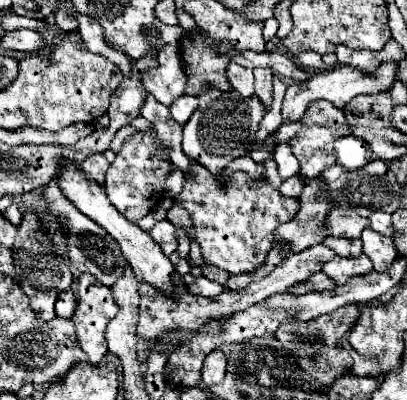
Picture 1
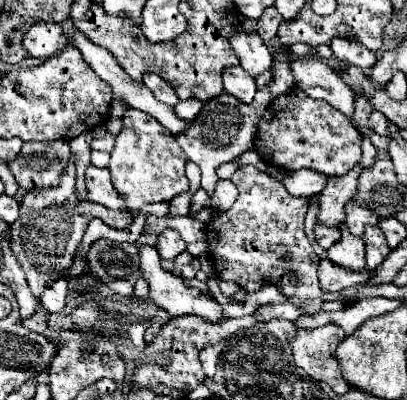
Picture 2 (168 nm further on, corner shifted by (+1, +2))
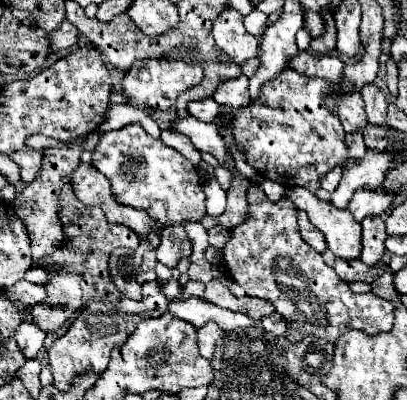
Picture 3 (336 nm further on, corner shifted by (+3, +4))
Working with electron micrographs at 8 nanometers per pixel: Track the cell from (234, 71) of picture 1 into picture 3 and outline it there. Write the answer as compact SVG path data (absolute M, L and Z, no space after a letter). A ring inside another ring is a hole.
M239 76L239 78L231 78L231 80L223 82L217 88L217 92L213 94L213 98L221 106L231 106L231 108L249 106L249 102L251 102L251 98L249 98L249 78Z

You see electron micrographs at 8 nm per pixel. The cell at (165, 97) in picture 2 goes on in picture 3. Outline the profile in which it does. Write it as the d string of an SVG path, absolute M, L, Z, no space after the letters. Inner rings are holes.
M159 58L159 60L147 60L139 68L127 70L125 78L121 80L121 92L127 98L127 104L133 104L135 108L153 108L151 116L159 124L161 130L171 128L169 122L177 118L175 112L175 102L177 96L203 80L203 68L192 62L183 62L183 60L171 60L171 58Z

